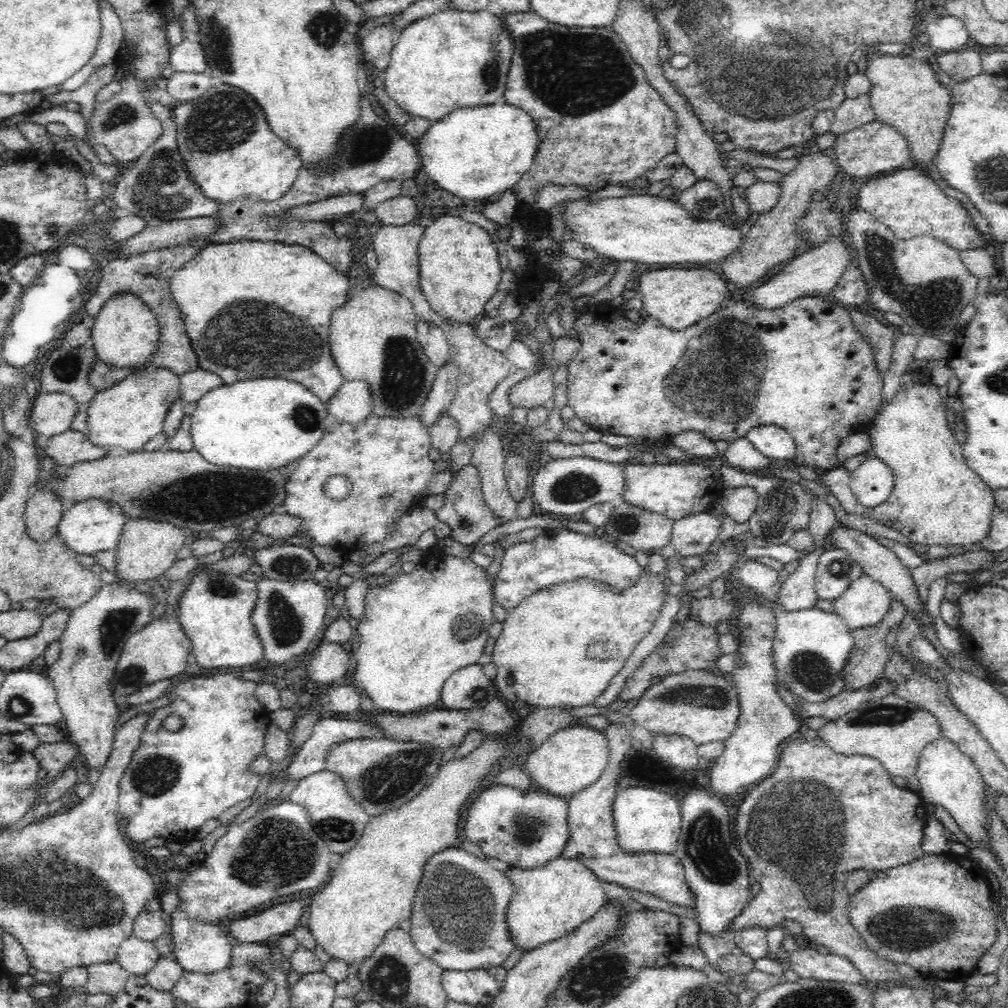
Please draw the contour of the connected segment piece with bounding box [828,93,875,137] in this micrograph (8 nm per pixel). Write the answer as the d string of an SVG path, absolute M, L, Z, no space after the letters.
M868 93L855 99L845 98L840 106L835 107L835 119L828 132L837 137L874 120L875 112Z

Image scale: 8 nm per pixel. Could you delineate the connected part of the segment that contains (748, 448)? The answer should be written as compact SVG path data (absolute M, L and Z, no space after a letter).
M746 437L734 439L726 452L724 452L726 464L745 472L753 472L760 468L768 468L770 460L758 452L754 445Z

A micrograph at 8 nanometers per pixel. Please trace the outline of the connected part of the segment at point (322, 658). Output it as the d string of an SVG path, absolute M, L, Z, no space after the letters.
M326 643L319 646L318 652L313 656L307 668L307 676L318 684L334 683L351 671L352 664L353 655L342 644Z

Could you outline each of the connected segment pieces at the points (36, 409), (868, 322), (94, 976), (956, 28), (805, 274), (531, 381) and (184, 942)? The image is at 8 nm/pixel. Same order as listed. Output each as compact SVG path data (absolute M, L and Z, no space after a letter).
M42 392L34 398L30 406L29 424L36 431L35 446L40 448L51 436L70 429L77 407L74 400L62 394Z
M850 305L845 306L845 308L850 312L854 327L872 347L878 373L882 374L882 378L884 378L886 371L892 366L893 346L896 337L892 330L889 330L889 327L886 328L885 324L878 322L876 318L872 318L868 314L862 314Z
M116 961L87 966L86 972L88 980L85 986L89 994L109 994L112 997L124 990L131 975Z
M952 15L932 20L926 26L925 32L928 33L933 54L961 51L972 45L966 25Z
M835 236L826 238L826 242L821 246L813 248L810 253L797 256L790 264L784 266L784 270L780 274L776 274L774 278L770 278L766 284L753 288L747 294L747 302L760 307L760 309L773 310L781 308L789 302L806 296L824 297L834 287L843 274L846 274L850 264L850 253L848 253L848 243L840 243L835 240Z
M544 368L536 374L518 382L510 391L509 401L513 406L531 409L537 406L545 406L553 402L555 396L555 383L553 372Z
M182 910L170 913L168 936L174 944L172 957L186 972L211 975L226 970L231 963L233 939L212 922L199 922L187 918Z

